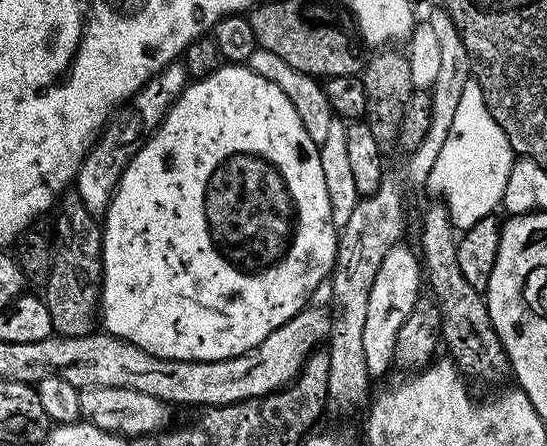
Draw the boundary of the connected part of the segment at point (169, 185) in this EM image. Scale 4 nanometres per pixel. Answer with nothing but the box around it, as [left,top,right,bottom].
[99,64,339,362]

